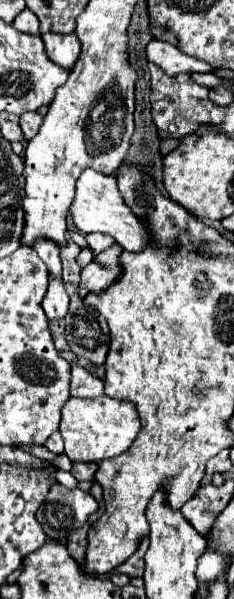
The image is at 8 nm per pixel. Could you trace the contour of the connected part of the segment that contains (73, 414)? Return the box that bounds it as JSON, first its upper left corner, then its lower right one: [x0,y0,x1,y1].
[59,397,139,463]

